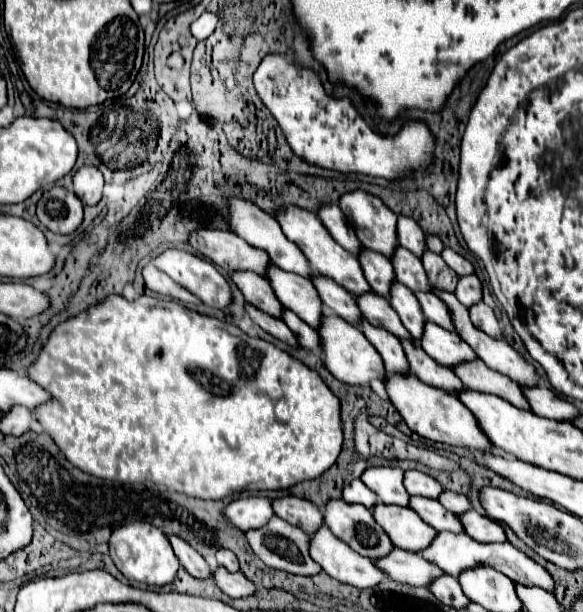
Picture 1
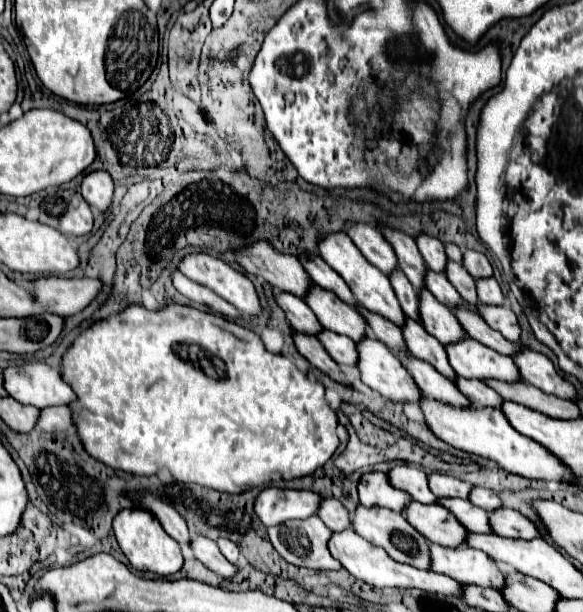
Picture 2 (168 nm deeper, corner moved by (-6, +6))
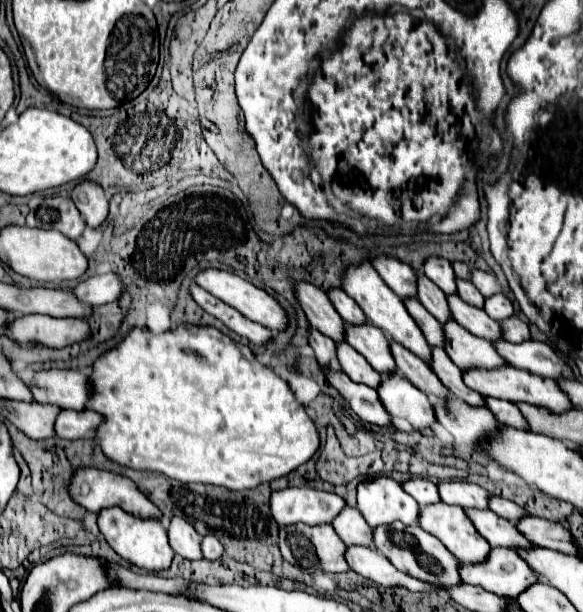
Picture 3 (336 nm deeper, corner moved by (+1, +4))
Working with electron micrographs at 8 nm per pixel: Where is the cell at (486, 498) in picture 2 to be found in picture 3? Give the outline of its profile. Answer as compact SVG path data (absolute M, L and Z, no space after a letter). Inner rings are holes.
M492 497L490 509L492 509L496 515L500 515L500 517L504 517L504 519L508 519L508 521L520 521L522 517L528 515L520 505L516 505L516 503L510 501L510 499L502 499L502 497Z

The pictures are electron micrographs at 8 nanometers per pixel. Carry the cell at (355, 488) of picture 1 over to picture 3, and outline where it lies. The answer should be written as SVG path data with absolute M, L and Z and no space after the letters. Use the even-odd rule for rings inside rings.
M374 477L358 485L358 509L372 529L402 521L414 525L420 515L418 503L392 477Z

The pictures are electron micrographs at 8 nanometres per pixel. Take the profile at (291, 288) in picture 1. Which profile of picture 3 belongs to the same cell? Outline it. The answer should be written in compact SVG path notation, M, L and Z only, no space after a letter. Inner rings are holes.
M348 325L348 345L352 345L360 355L366 357L366 361L380 371L380 375L392 375L396 373L396 363L390 353L390 341L384 331L368 325Z

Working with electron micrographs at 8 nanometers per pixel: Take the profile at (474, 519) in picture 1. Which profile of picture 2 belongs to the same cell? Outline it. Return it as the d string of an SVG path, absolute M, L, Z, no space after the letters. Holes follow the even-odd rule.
M495 509L489 513L489 525L495 535L501 537L519 537L519 539L533 539L539 537L537 527L525 519L521 513L513 509Z

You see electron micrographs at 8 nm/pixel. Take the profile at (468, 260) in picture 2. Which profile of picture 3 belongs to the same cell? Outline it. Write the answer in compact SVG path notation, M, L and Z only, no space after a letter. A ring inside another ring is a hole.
M472 269L472 277L470 277L470 281L478 287L478 291L480 291L484 297L492 297L492 295L500 293L500 285L496 283L496 277L494 277L492 273Z

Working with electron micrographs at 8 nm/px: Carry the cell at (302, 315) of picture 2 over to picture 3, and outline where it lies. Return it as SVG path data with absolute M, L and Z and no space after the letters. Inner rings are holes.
M312 329L310 331L310 347L314 349L320 367L330 369L332 363L336 363L336 343L330 337L324 337L316 329Z

